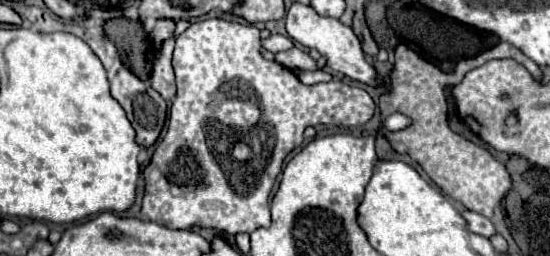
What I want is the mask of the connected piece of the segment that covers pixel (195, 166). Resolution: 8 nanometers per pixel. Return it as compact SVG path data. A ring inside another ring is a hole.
M197 21L193 25L189 25L175 41L175 51L173 51L173 69L175 69L175 77L177 77L177 97L173 101L171 107L171 115L169 115L169 129L167 135L161 139L161 143L157 145L151 165L145 167L143 177L145 177L145 197L143 197L143 217L147 217L149 221L169 227L169 229L193 229L193 227L209 227L215 229L219 233L227 233L227 235L237 235L237 233L253 233L259 227L269 227L271 225L271 213L269 213L269 195L271 189L275 185L277 175L283 169L285 157L297 149L303 143L303 131L309 125L337 125L337 127L355 127L355 125L365 125L373 113L375 113L375 103L369 97L367 91L359 89L359 87L349 87L339 79L331 79L329 83L317 83L317 85L303 85L297 75L275 63L275 61L267 61L261 55L261 39L259 39L259 29L255 25L247 25L247 23L239 23L239 21ZM249 135L251 139L255 139L255 149L249 145Z

